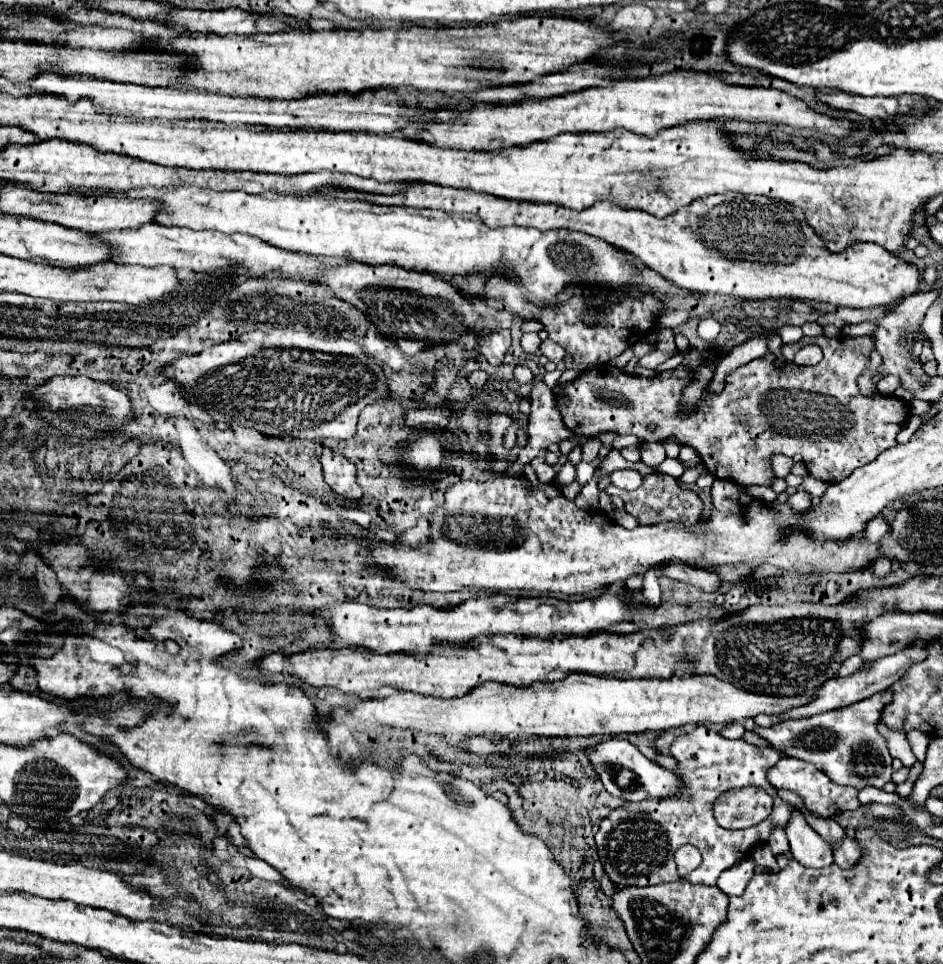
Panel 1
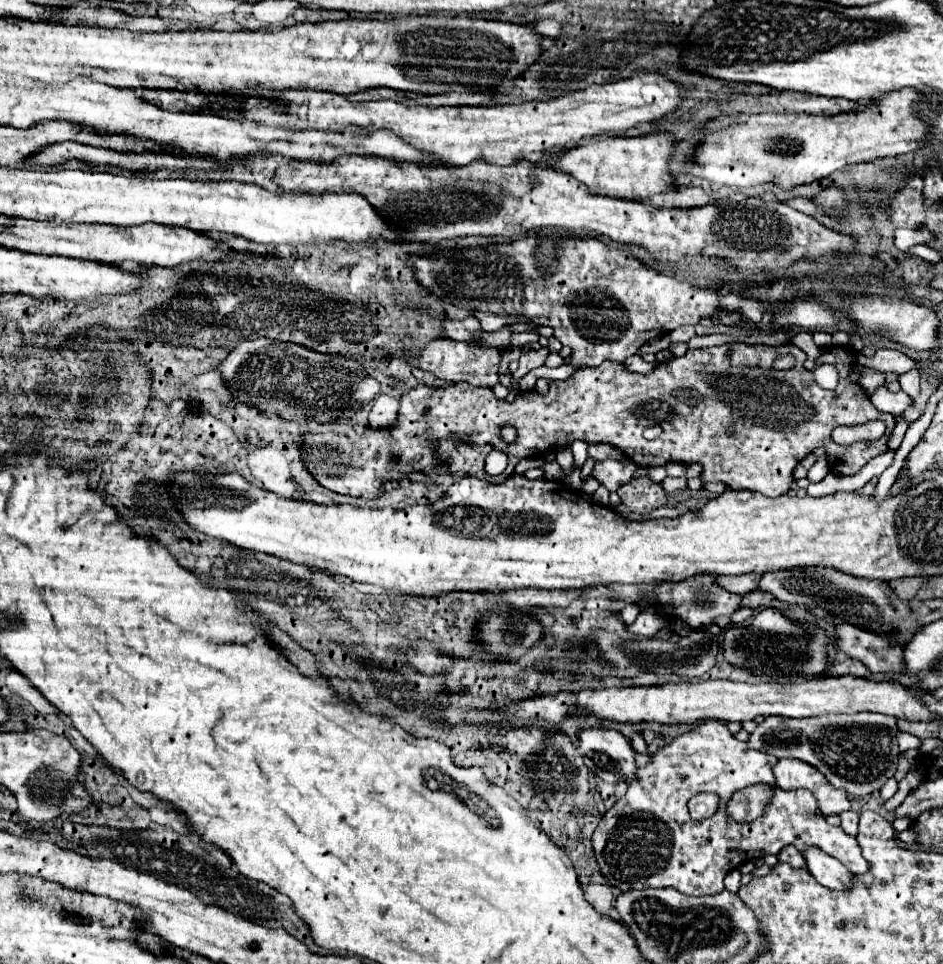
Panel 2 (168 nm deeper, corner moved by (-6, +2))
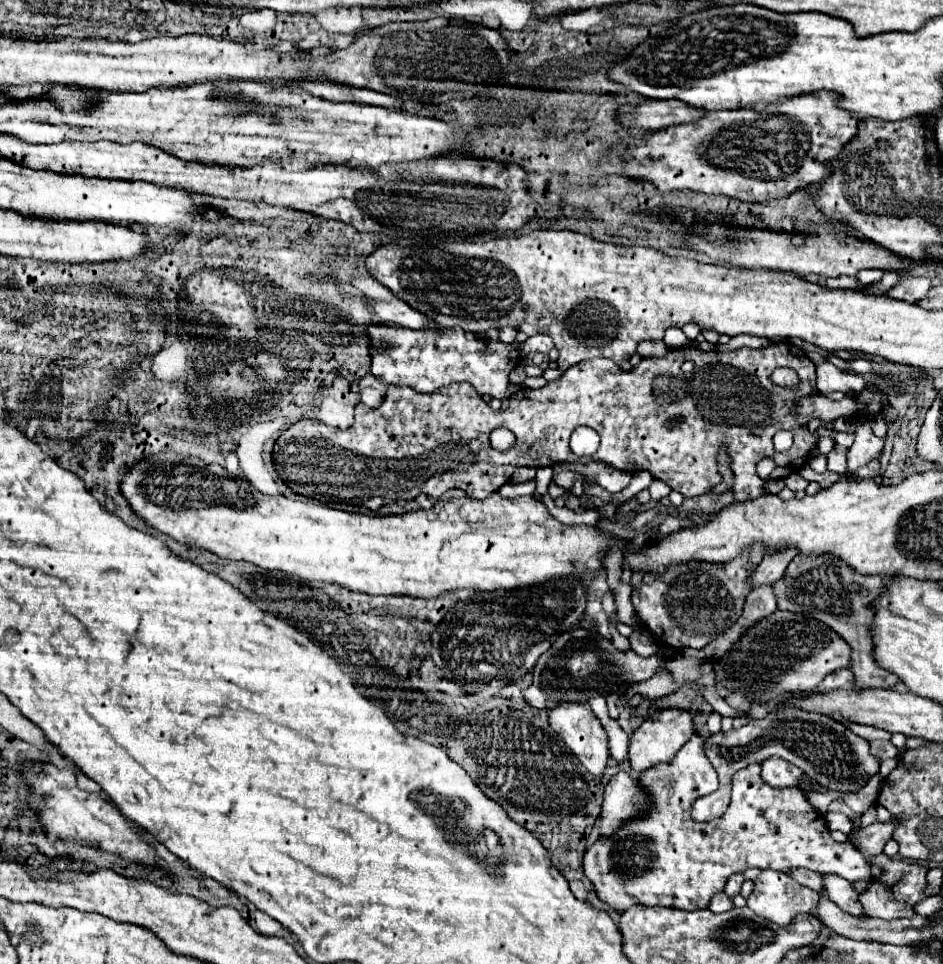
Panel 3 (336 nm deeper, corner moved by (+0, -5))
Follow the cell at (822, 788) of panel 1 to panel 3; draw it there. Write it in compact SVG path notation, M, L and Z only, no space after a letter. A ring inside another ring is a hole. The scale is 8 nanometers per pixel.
M768 758L768 762L762 762L762 780L772 788L800 786L802 778L804 772L790 762L784 762L780 758Z

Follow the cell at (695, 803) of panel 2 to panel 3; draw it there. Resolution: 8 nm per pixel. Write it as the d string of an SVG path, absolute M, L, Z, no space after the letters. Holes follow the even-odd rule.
M776 710L762 720L752 720L742 728L732 728L730 732L718 732L708 736L706 754L720 776L720 788L706 798L698 798L692 804L692 820L704 822L718 818L730 802L728 778L740 768L752 762L764 762L770 756L784 758L796 764L812 782L836 790L836 792L858 792L864 784L880 772L880 760L872 756L870 742L854 734L846 724L836 722L830 716L820 716L802 710Z

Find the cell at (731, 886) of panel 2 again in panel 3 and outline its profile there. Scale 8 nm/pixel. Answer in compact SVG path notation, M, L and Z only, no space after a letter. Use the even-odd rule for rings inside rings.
M718 892L718 894L714 894L712 896L712 900L710 900L710 904L708 904L708 908L712 910L712 912L724 912L724 910L730 910L734 904L732 904L732 900L724 894L724 892Z

